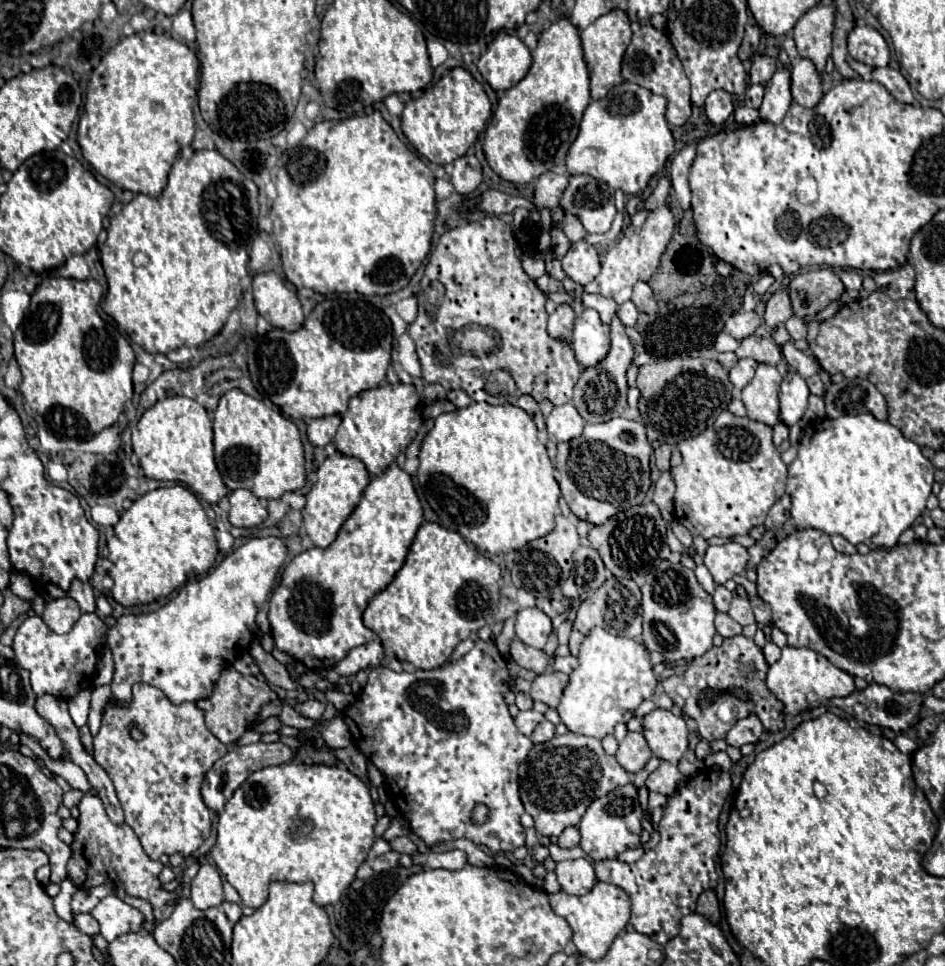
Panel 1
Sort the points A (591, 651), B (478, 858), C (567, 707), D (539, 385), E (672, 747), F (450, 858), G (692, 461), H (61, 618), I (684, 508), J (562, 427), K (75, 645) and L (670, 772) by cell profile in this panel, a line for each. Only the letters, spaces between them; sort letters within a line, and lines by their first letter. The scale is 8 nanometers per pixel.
A C
B
D
E
F
G I
H
J
K
L

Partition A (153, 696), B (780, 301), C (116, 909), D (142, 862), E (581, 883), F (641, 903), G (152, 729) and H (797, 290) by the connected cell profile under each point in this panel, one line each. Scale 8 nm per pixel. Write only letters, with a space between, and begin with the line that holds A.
A G
B
C
D
E
F
H

